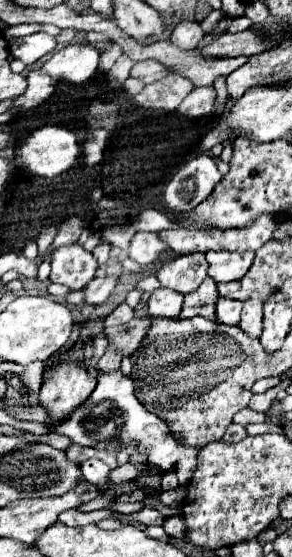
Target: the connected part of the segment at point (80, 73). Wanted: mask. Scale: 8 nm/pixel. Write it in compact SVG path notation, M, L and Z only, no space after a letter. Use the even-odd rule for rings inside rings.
M68 44L62 50L54 52L52 58L40 70L52 76L54 80L68 80L82 84L98 70L98 62L100 52L96 52L92 46Z

